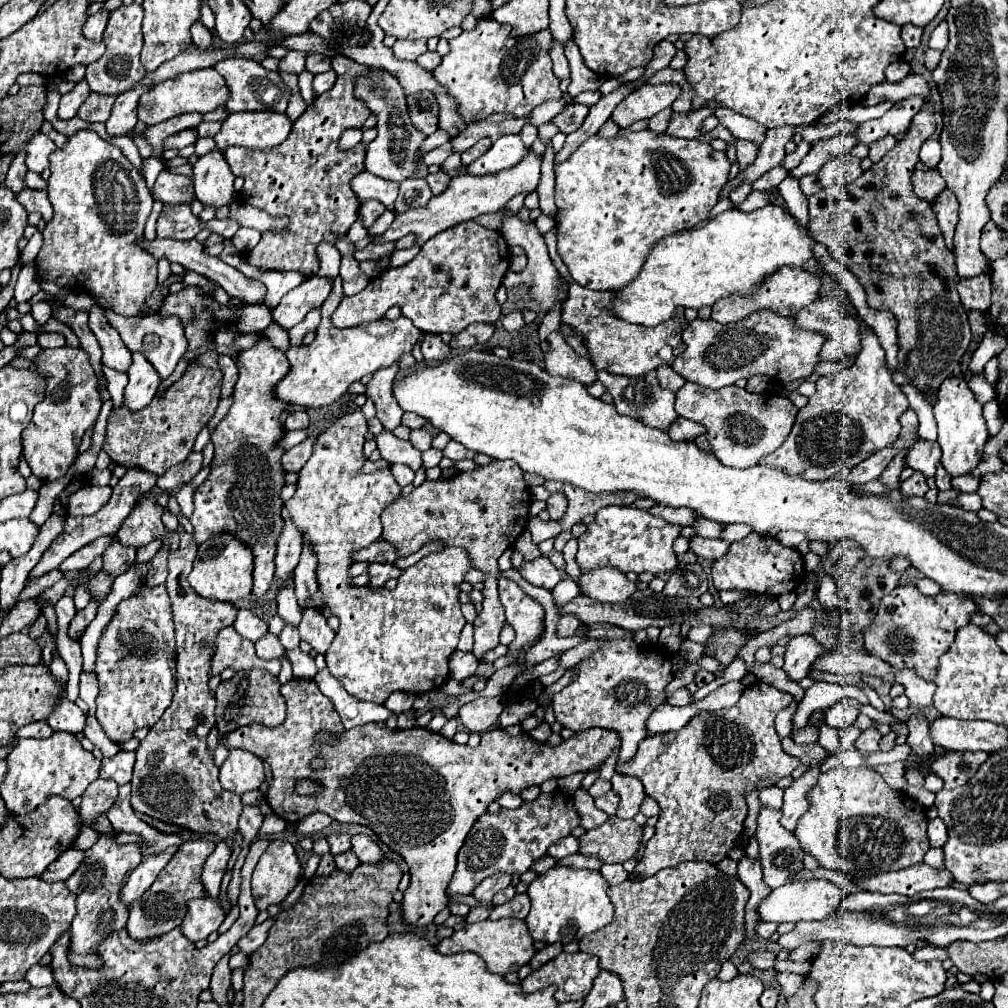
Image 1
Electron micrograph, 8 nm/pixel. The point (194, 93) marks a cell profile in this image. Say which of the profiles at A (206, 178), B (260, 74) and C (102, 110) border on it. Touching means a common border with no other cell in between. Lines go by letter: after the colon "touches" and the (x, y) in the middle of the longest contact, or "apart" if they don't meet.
A: apart
B: touches (225, 82)
C: apart

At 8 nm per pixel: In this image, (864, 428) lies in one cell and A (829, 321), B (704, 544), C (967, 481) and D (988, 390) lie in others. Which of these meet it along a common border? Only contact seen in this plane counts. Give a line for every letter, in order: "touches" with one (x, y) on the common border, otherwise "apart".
A: touches (861, 338)
B: apart
C: apart
D: apart

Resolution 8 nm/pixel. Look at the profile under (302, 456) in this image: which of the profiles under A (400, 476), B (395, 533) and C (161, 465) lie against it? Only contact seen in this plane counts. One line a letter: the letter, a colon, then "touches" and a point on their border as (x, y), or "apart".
A: apart
B: apart
C: apart

